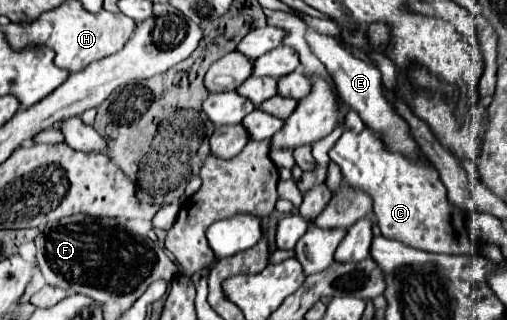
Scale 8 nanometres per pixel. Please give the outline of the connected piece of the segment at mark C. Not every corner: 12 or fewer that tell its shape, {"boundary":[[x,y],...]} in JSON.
{"boundary":[[351,110],[329,150],[385,238],[463,254],[435,168]]}

